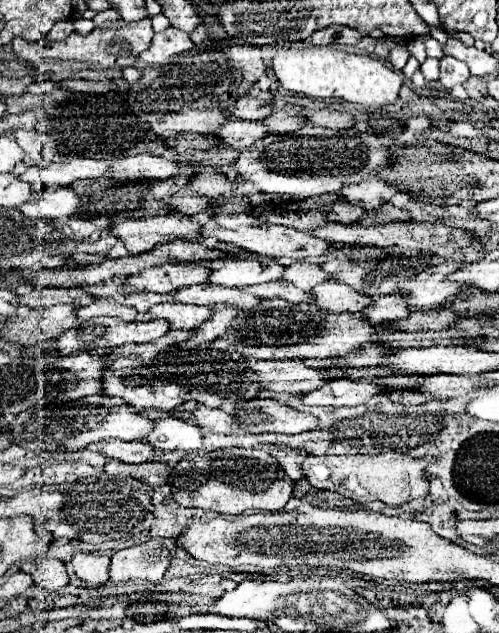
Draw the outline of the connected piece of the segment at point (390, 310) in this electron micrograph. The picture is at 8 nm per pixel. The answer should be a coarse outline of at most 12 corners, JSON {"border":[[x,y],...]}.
{"border":[[379,296],[359,316],[371,322],[409,316],[405,296]]}

